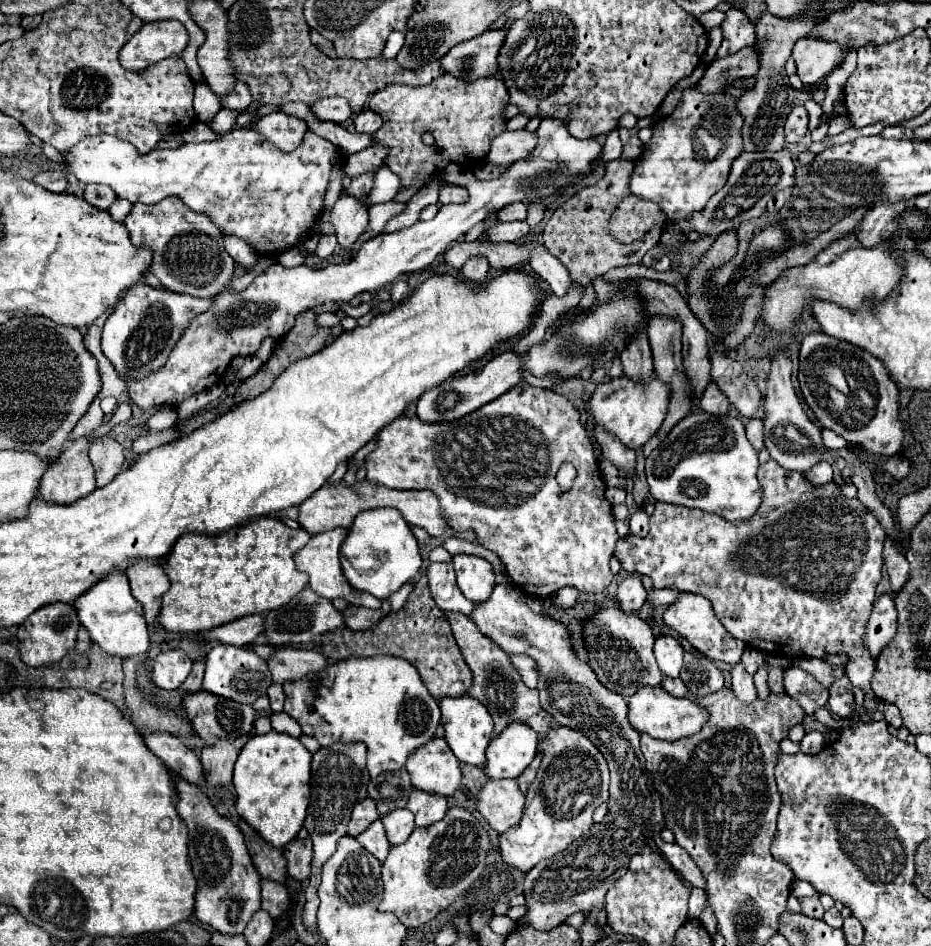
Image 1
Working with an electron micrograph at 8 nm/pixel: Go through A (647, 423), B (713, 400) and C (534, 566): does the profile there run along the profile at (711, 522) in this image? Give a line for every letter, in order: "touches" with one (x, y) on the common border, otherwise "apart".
A: apart
B: apart
C: touches (614, 546)

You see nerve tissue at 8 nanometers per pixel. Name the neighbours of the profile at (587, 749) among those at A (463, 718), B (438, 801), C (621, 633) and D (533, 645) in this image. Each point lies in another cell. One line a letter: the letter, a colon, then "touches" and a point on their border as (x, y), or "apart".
A: apart
B: apart
C: apart
D: touches (597, 750)

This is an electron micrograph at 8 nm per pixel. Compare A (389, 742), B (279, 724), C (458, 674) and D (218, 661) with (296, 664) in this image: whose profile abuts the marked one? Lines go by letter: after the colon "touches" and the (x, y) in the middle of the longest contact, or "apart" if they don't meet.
A: touches (307, 675)
B: apart
C: touches (324, 655)
D: touches (269, 672)

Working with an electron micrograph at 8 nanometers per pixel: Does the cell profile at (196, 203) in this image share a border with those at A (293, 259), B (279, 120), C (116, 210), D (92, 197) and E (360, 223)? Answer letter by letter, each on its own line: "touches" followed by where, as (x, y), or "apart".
A: touches (286, 251)
B: touches (272, 144)
C: touches (125, 199)
D: touches (106, 187)
E: touches (354, 199)

